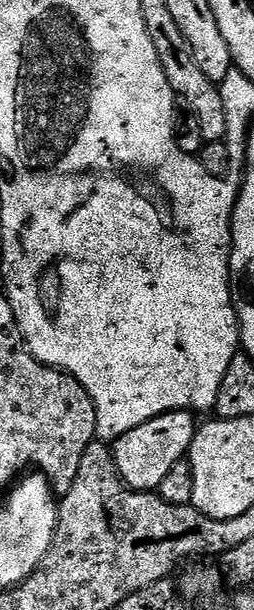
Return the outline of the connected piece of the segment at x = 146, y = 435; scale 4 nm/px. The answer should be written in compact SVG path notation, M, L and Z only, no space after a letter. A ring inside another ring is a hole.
M170 411L161 417L153 417L153 421L145 421L145 425L137 425L137 429L129 429L129 433L114 440L115 468L123 484L134 491L158 492L161 481L173 467L186 460L197 430L195 419L189 411Z

